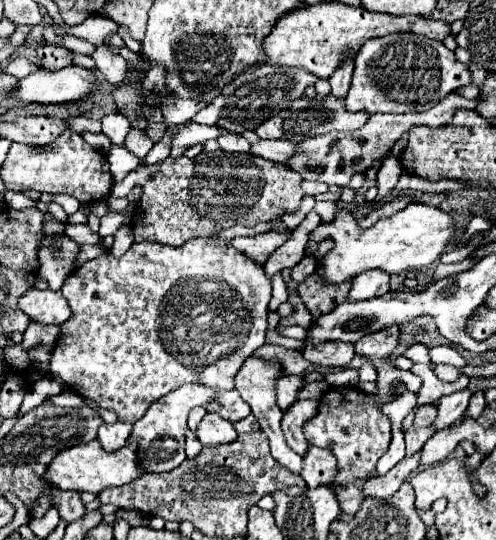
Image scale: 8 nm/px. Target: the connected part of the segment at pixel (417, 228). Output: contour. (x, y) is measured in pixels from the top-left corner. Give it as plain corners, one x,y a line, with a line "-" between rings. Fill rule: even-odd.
335,201
337,205
337,217
333,223
321,223
314,231
309,235
308,243
319,242
325,239
327,236
335,239
335,249
331,253
327,253
319,263
309,257
309,259
301,259
295,267
293,267
293,275
291,275
291,283
289,283
289,303
293,305
295,309
295,315
289,317
289,319
283,319
285,325
301,325
290,326
285,328
285,331
281,333
282,336
294,338
298,340
306,339
306,330
303,327
309,327
307,323
311,323
311,315
307,313
305,305
293,297
293,291
295,291
295,285
301,283
311,271
317,269
317,273
323,275
323,279
327,281
333,281
333,283
339,283
339,281
345,281
349,277
355,277
367,269
383,269
387,271
389,275
397,275
397,273
403,273
411,267
427,267
431,265
433,261
437,261
443,251
457,239
457,225
453,221
453,217
437,207
431,207
431,205
425,205
425,203
409,203
403,211
387,217
387,219
381,219
377,221
373,227
369,229
359,229
357,227
357,221
351,217
349,209
343,207
339,201

